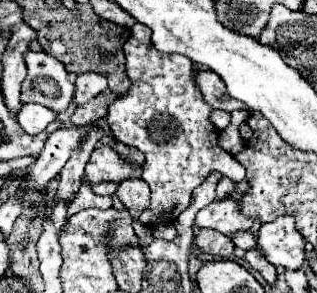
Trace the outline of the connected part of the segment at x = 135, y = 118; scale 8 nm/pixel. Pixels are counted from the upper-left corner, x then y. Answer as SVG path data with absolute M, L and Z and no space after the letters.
M141 23L131 27L131 37L123 49L131 89L109 105L107 121L117 141L145 153L141 177L151 187L151 203L141 211L137 221L145 227L155 227L187 209L195 181L203 181L211 171L221 169L223 173L237 173L241 165L219 147L219 131L211 123L211 113L215 109L201 97L195 85L195 65L187 57L157 51L151 43L149 29Z

